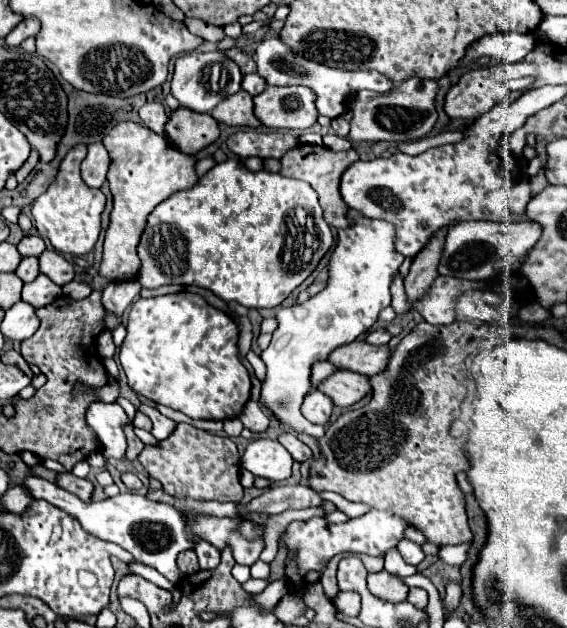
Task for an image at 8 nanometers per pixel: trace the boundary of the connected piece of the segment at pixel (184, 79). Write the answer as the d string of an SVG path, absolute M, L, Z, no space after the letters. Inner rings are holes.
M191 52L175 62L175 74L171 80L171 94L181 102L181 106L193 112L211 114L213 108L227 96L241 90L241 72L235 62L225 58L223 52Z

